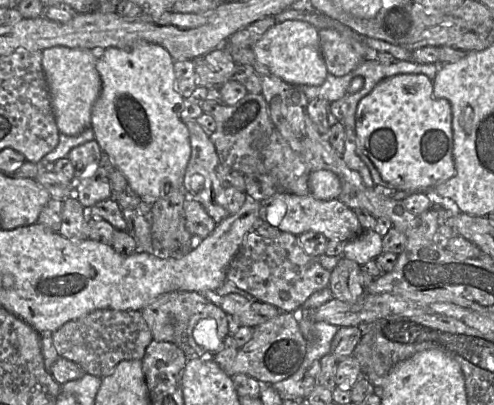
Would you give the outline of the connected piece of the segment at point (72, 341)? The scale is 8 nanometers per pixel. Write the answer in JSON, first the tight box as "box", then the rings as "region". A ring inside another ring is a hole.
{"box":[51,309,153,378],"region":[[[99,309],[63,324],[51,333],[58,354],[77,363],[86,373],[103,378],[122,360],[142,360],[153,340],[140,310]]]}

